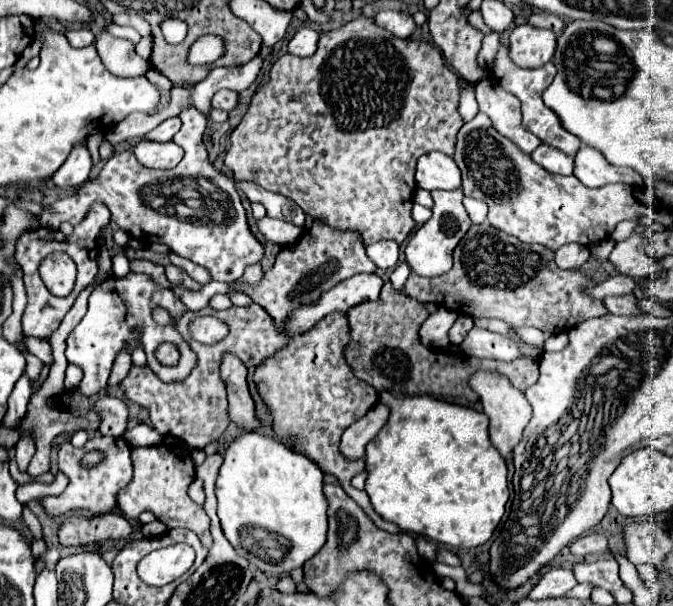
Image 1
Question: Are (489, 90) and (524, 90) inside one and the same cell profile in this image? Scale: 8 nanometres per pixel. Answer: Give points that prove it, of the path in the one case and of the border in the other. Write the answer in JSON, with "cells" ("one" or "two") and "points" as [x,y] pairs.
{"cells":"two","points":[[491,77],[506,91],[518,97],[521,103],[524,129],[536,135],[542,143]]}

